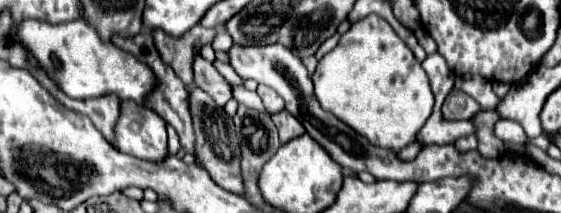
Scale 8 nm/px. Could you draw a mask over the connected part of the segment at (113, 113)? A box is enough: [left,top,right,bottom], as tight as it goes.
[32,70,120,144]

